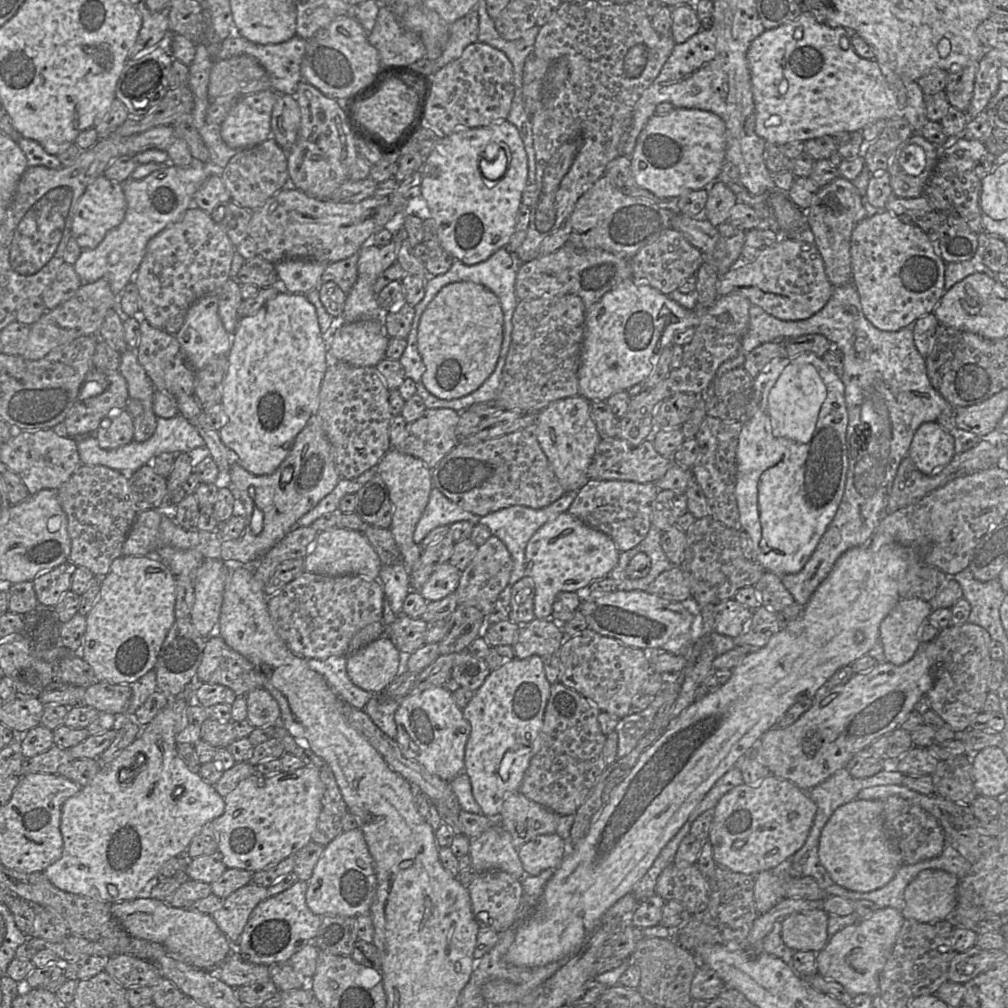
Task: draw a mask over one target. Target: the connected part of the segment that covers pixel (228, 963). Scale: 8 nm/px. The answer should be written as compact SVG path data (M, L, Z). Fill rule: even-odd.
M234 947L224 962L210 972L233 988L270 979L268 966L246 961Z

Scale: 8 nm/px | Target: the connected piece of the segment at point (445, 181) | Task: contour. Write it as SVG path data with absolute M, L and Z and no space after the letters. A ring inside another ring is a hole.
M504 119L487 126L461 128L442 137L424 159L421 176L418 193L427 202L440 247L454 259L474 265L507 245L528 179L528 157L515 125ZM491 143L505 149L508 157L507 170L498 180L485 178L479 168L482 154Z

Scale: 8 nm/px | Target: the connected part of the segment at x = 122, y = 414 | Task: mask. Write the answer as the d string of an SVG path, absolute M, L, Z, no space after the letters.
M117 409L112 420L104 418L97 429L96 439L103 449L113 449L133 440L134 424L127 409Z

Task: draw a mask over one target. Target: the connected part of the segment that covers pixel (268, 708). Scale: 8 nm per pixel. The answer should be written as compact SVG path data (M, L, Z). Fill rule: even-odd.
M256 688L246 696L247 720L255 727L280 724L281 711L278 702L265 688Z

